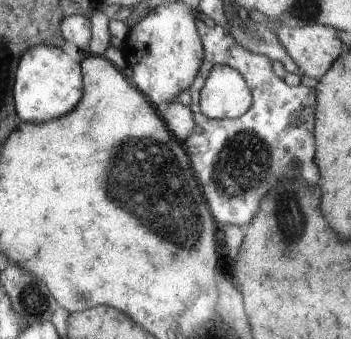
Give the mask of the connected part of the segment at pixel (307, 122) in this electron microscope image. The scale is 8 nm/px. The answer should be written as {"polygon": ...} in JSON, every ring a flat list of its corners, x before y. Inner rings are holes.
{"polygon":[[204,17,196,20,197,32,204,39,205,60,201,66,197,80,193,81,189,92,191,94,190,109,192,110,195,128,193,134,184,142,185,150,191,159,192,169,197,178,201,178,201,186,205,186,203,194,209,202,209,210,213,212,221,225,247,226,253,220,253,214,258,210,261,198,271,190,271,187,281,178,301,178,309,184,319,182,319,168,315,164,314,120,316,113,316,89,304,85,289,86,281,79,272,67,272,60,265,55,257,54,241,46,225,27,213,28,205,25],[214,66,230,66,239,71,251,91,252,103,249,110,234,119,210,119,200,109,199,87,209,76],[295,119,300,119,298,124]]}

